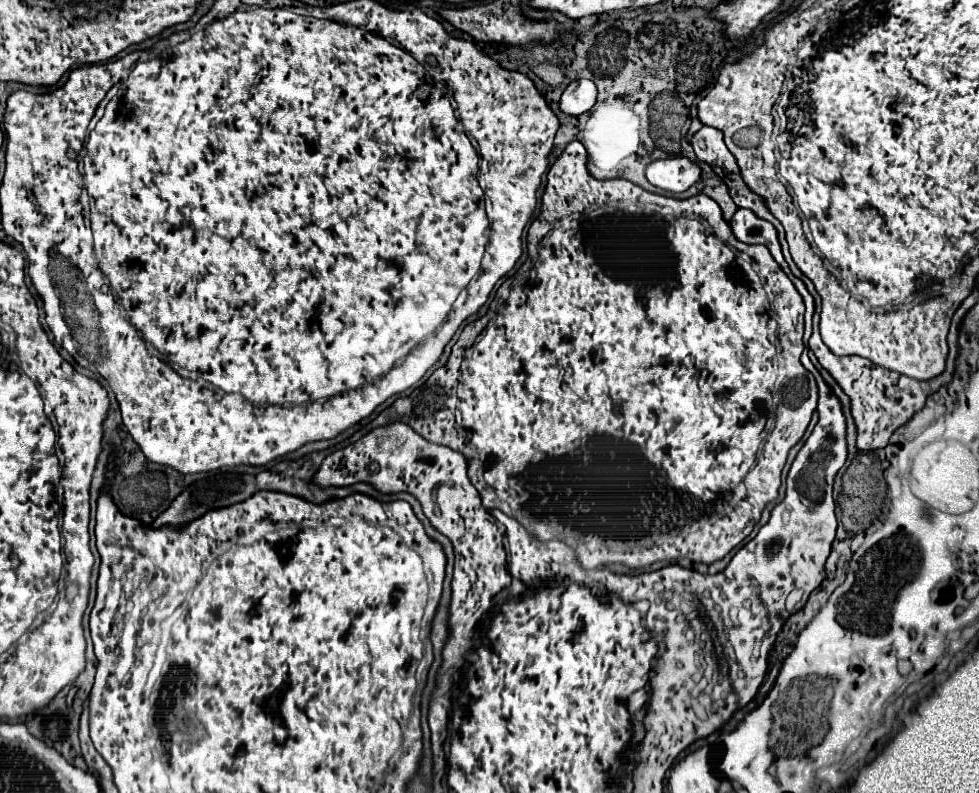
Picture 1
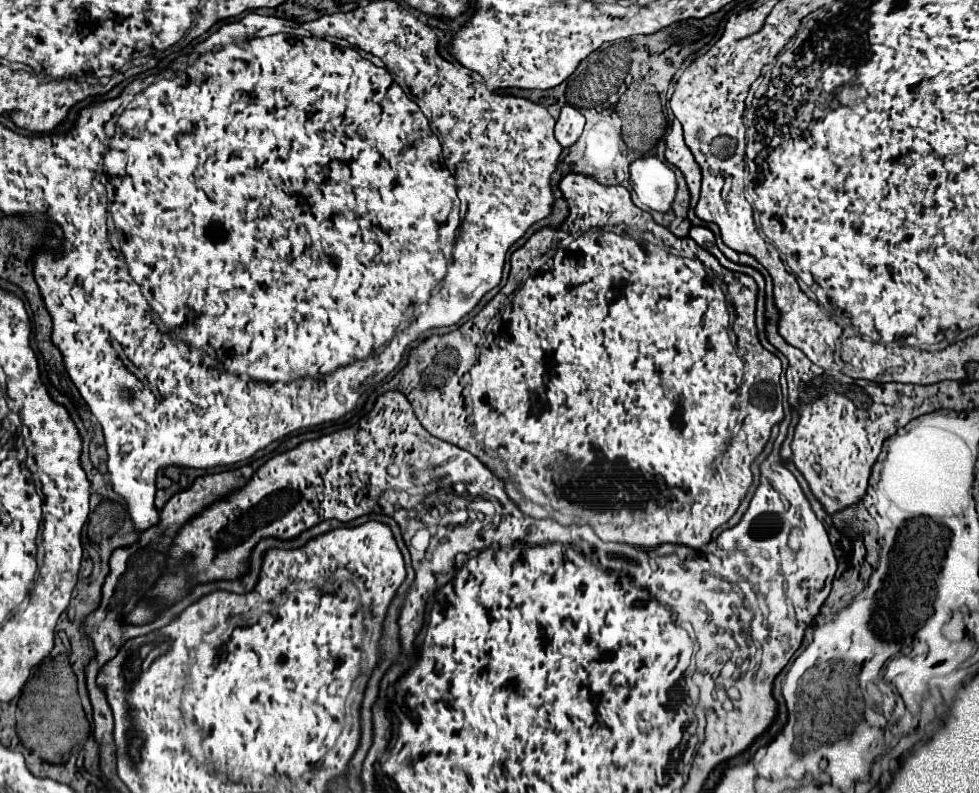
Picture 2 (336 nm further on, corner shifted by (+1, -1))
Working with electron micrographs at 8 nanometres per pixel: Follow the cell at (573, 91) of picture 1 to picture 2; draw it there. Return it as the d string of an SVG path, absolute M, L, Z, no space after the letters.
M565 105L561 109L561 115L559 115L557 125L555 125L555 139L563 147L569 147L579 139L581 131L583 131L583 125L585 125L585 117L579 113L579 109L575 109L571 105Z

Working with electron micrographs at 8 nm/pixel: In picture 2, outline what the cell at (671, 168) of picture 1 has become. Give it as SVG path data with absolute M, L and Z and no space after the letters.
M639 157L629 167L629 181L643 205L669 211L677 195L675 171L657 157Z

